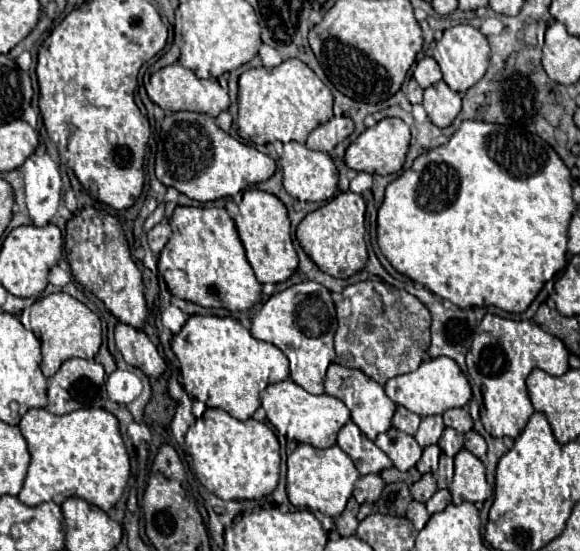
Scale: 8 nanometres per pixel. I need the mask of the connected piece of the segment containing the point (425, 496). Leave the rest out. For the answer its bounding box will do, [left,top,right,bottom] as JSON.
[410,474,436,502]

